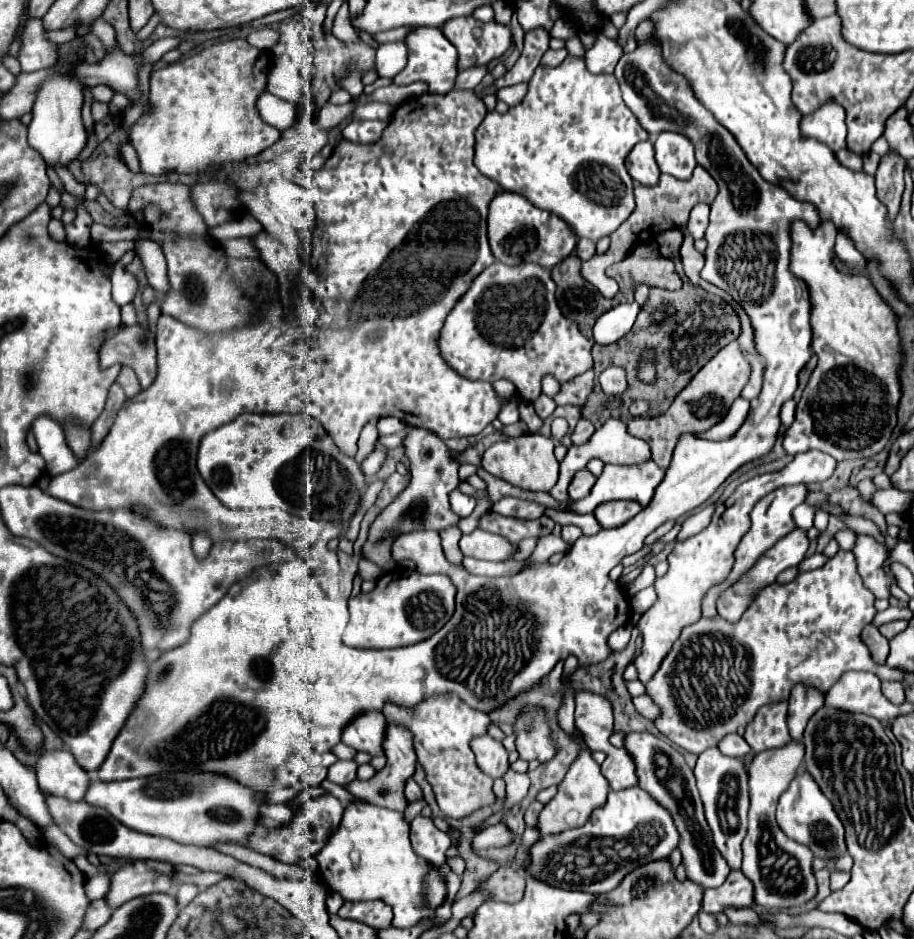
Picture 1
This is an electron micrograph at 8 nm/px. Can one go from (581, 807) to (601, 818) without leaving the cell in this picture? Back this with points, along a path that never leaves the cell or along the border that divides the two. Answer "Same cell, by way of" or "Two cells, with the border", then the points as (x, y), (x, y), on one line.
Two cells, with the border (540, 839), (561, 835), (561, 832), (583, 826), (589, 820), (593, 810), (602, 806), (607, 801), (610, 791)

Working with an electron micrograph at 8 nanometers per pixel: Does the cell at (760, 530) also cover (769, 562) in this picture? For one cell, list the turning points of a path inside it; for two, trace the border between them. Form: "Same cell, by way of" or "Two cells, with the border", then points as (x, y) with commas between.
Two cells, with the border (744, 574), (753, 567), (753, 564), (757, 563), (757, 560), (769, 548), (772, 548), (779, 540), (782, 540), (790, 533)

